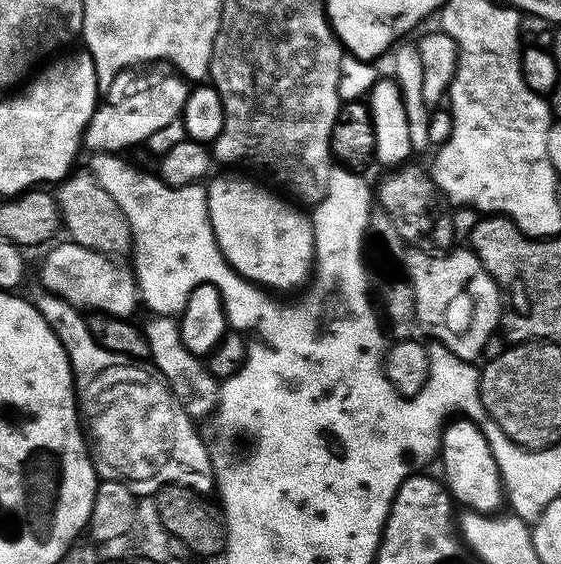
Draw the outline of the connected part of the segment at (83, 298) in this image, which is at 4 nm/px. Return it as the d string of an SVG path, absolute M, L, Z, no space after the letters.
M66 241L59 245L54 244L53 248L43 259L39 269L39 277L41 279L41 287L52 293L54 296L63 298L70 306L78 311L85 309L93 309L97 313L102 313L111 317L132 318L133 312L137 309L137 296L139 290L137 288L137 278L132 272L129 273L114 258L107 253L99 253L84 248L81 244L75 244L72 241Z

